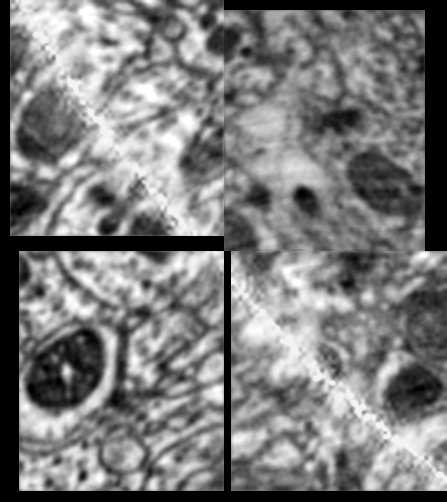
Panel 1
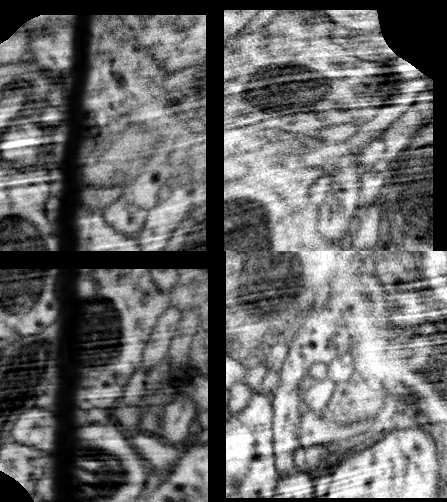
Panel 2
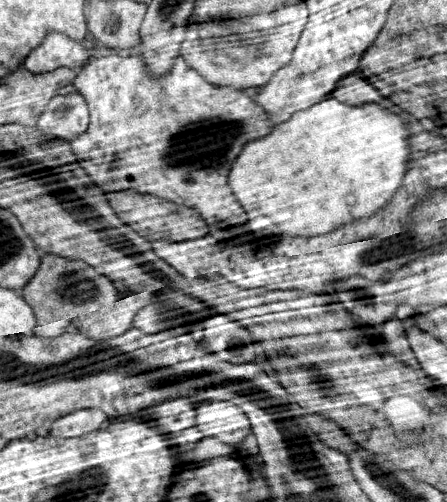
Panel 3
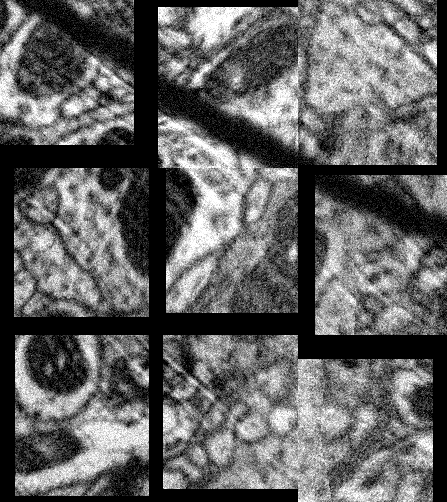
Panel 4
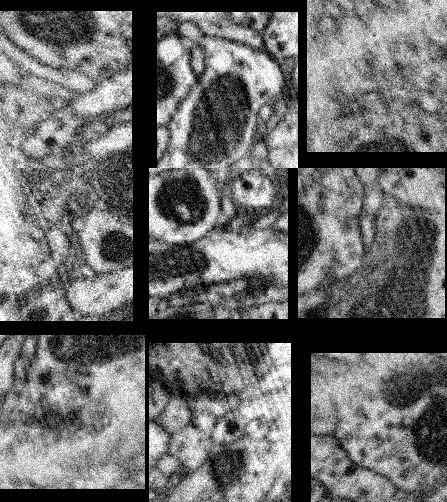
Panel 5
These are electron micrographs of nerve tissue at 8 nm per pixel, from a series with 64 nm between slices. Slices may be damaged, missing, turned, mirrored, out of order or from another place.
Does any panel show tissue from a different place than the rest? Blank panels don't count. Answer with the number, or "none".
3

